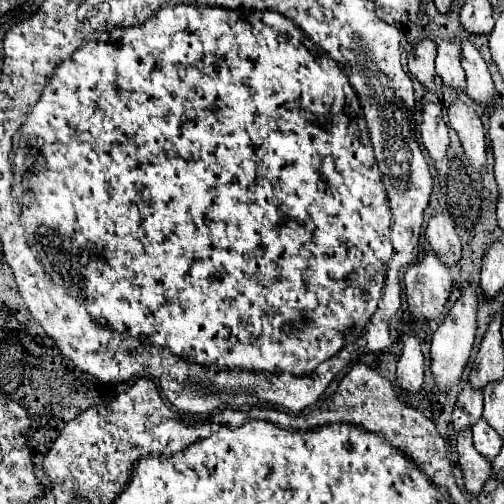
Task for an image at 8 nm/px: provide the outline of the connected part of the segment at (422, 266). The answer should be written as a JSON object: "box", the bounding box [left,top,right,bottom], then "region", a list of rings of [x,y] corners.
{"box":[405,247,451,321],"region":[[[427,247],[427,255],[417,265],[409,267],[405,273],[405,295],[413,319],[433,321],[445,313],[445,303],[451,295],[451,275],[449,269],[439,261],[439,257]]]}

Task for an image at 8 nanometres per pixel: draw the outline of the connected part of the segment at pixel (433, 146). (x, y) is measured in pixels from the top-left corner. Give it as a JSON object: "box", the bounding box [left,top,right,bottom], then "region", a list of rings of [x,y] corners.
{"box":[421,105,449,161],"region":[[[439,105],[423,107],[421,139],[433,161],[441,161],[447,155],[449,135],[447,135],[447,125],[443,121],[443,109]]]}

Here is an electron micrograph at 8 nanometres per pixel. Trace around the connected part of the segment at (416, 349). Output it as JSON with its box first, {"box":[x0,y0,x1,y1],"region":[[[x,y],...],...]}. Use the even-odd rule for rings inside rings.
{"box":[397,333,423,393],"region":[[[411,333],[403,337],[403,353],[397,363],[397,385],[407,393],[417,393],[423,385],[423,353],[419,339]]]}

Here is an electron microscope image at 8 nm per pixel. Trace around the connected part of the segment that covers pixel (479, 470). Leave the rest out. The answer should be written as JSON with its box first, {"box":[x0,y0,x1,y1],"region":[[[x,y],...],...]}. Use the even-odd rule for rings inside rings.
{"box":[457,429,491,497],"region":[[[471,429],[457,435],[457,457],[457,465],[461,467],[465,479],[465,489],[477,497],[491,477],[491,461],[485,461],[485,457],[481,457],[473,447]]]}

